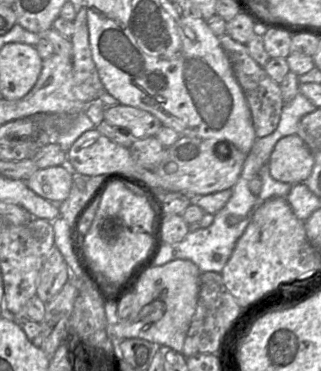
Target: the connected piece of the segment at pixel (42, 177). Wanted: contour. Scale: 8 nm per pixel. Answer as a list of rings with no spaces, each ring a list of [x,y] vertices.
[[[66,161],[66,165],[38,169],[25,183],[38,196],[59,204],[69,196],[73,172]]]

